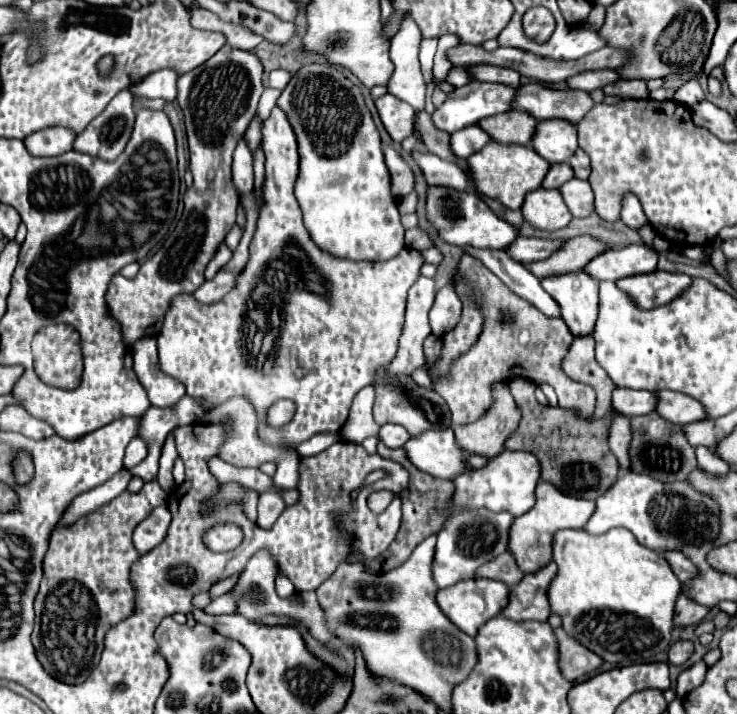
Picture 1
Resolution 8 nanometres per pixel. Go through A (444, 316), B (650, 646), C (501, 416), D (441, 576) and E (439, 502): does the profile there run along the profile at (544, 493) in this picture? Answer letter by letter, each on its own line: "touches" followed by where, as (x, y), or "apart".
A: apart
B: touches (553, 535)
C: apart
D: touches (507, 533)
E: apart

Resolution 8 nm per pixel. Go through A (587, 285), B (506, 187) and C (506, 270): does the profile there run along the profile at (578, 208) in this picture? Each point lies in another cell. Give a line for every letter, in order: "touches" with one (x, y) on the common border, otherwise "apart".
A: apart
B: apart
C: apart

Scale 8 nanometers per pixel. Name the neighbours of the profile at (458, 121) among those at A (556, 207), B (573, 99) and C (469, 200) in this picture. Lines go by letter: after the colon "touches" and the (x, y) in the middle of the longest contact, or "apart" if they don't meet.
A: apart
B: touches (513, 98)
C: apart

